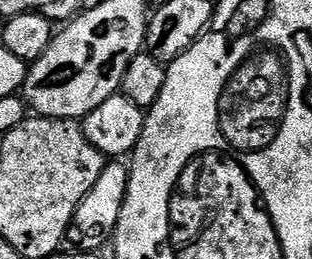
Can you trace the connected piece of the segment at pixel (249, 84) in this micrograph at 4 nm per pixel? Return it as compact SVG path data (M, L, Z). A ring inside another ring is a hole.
M258 57L249 58L233 72L220 97L220 130L229 150L236 155L266 151L278 139L288 110L288 76L283 62Z

